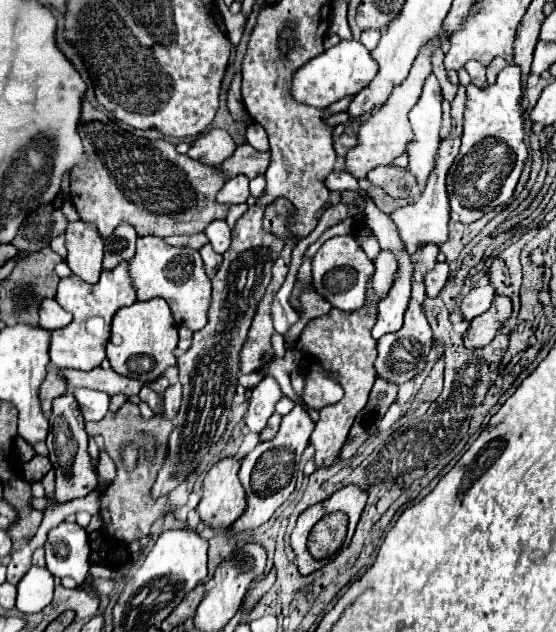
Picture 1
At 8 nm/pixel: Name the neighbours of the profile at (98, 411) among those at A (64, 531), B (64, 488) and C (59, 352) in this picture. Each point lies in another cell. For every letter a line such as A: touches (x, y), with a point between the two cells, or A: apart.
A: apart
B: touches (78, 405)
C: apart

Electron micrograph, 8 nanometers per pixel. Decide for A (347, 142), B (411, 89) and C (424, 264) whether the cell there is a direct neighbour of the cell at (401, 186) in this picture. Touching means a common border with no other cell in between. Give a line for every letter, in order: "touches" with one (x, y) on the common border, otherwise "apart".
A: apart
B: touches (374, 168)
C: apart

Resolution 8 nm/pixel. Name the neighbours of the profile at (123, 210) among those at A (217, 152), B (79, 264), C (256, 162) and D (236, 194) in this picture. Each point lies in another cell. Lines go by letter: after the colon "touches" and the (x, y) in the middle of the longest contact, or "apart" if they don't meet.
A: touches (201, 162)
B: touches (94, 225)
C: touches (223, 171)
D: touches (218, 194)

